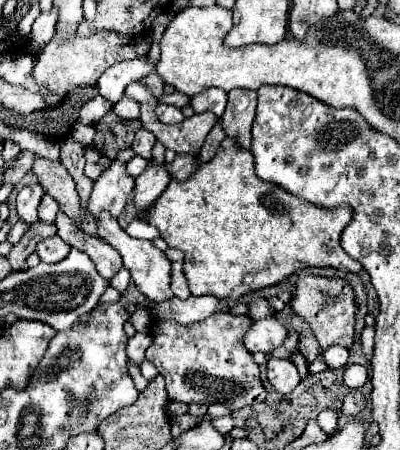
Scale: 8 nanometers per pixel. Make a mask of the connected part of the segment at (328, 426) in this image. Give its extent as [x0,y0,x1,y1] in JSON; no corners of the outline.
[317,408,339,434]

